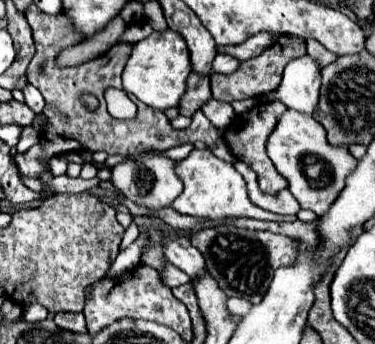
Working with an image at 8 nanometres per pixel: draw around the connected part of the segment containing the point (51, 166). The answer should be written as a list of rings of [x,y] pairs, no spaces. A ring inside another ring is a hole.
[[[62,155],[53,156],[47,161],[47,170],[55,176],[63,175],[67,170],[67,165],[68,162]]]

